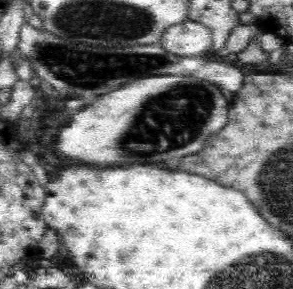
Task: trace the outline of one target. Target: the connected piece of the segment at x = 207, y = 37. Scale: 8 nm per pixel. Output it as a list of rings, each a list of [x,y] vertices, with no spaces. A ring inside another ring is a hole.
[[[188,19],[184,23],[168,27],[162,33],[160,43],[163,49],[174,55],[202,55],[212,50],[212,31],[204,24]]]

